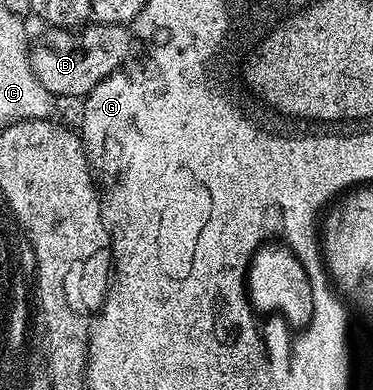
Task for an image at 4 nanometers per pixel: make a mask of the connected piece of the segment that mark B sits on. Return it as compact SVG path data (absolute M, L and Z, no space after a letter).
M86 24L76 32L69 28L46 31L38 42L32 43L29 59L39 84L58 99L84 99L106 77L118 73L113 62L117 62L117 58L121 60L121 50L117 50L117 42L121 42L121 24Z

